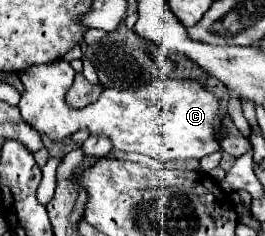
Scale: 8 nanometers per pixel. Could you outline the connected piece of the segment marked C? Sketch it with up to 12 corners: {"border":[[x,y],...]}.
{"border":[[65,60],[17,72],[23,122],[107,136],[159,162],[203,158],[219,98],[191,78],[67,104]]}

